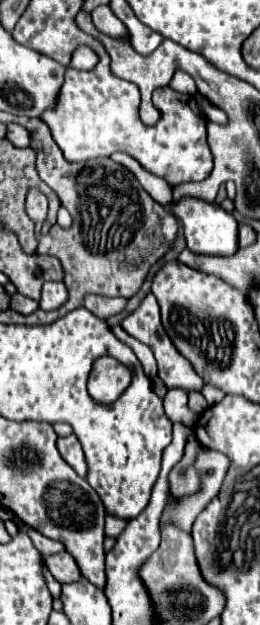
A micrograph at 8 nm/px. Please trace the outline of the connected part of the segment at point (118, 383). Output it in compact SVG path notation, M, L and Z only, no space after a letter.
M101 357L95 361L87 385L91 387L91 397L95 397L95 401L113 403L129 383L131 371L125 365L113 357Z

